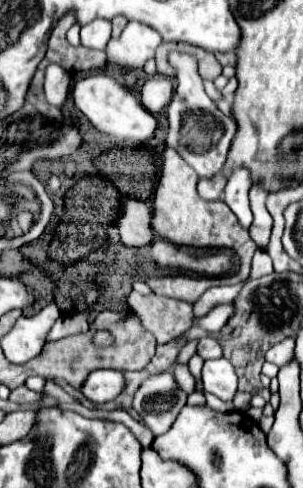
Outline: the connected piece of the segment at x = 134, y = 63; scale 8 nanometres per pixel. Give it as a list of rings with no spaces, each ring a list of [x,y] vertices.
[[[130,21],[118,39],[110,39],[106,45],[108,63],[122,69],[142,69],[144,63],[154,57],[162,37],[150,25]]]

